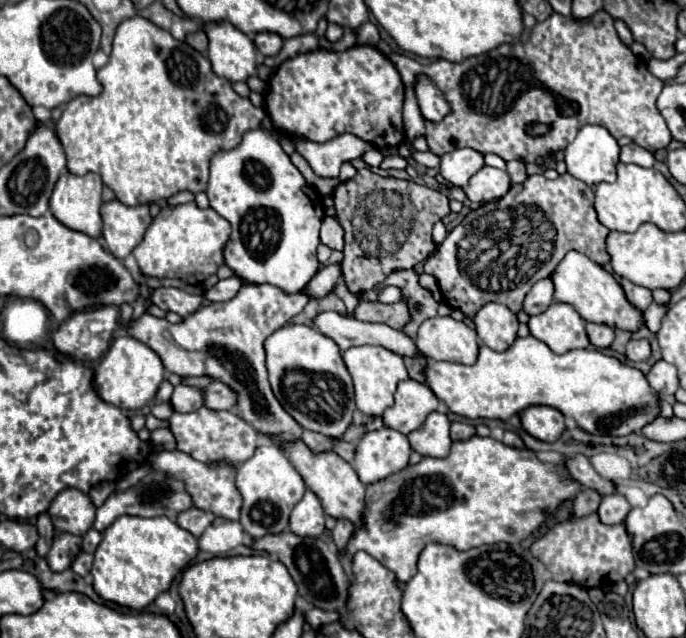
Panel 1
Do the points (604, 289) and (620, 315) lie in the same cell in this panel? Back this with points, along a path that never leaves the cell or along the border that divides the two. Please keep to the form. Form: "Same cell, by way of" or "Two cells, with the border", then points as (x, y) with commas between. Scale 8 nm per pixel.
Same cell, by way of (618, 300)

